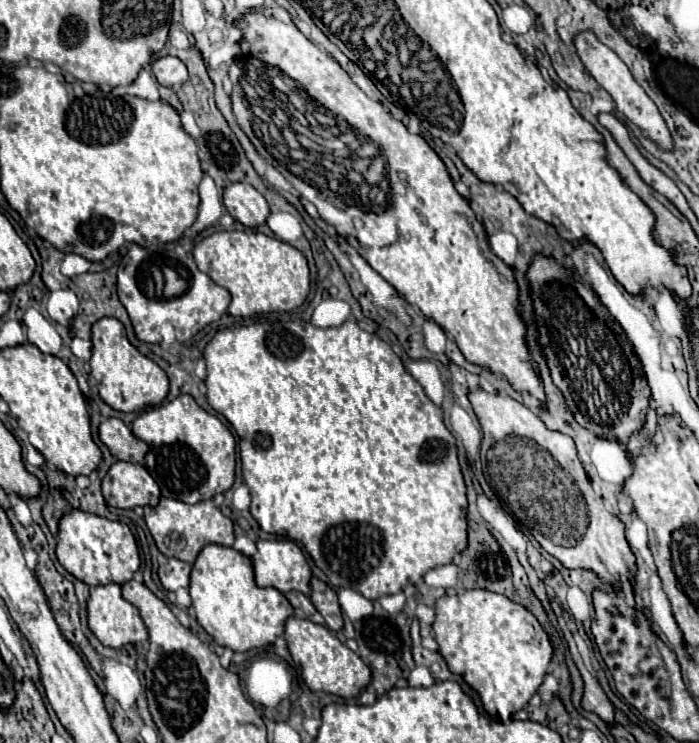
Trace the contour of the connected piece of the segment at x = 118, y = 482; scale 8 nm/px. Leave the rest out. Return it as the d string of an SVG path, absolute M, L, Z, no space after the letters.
M116 462L102 480L102 492L114 508L154 506L160 500L160 488L156 480L146 472L142 464Z

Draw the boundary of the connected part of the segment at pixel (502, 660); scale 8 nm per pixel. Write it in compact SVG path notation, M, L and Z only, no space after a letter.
M466 590L462 596L444 596L436 602L434 638L440 654L448 662L450 672L460 674L482 698L484 710L500 720L510 720L514 712L522 710L540 688L548 664L552 660L552 644L538 624L536 616L510 598L488 590Z

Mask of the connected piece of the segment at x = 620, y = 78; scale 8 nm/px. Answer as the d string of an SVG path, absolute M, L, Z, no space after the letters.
M584 30L584 32L578 32L574 36L574 46L576 46L576 52L580 56L580 60L584 62L586 70L596 78L596 82L614 98L616 102L616 108L618 112L622 112L630 122L634 122L636 126L640 126L644 130L644 134L648 138L652 138L658 146L670 150L672 148L672 138L670 138L670 132L666 128L666 122L662 120L656 104L646 96L646 92L638 86L638 82L632 78L630 70L626 68L626 64L618 58L616 52L612 52L610 48L606 48L596 36L594 32L590 30Z

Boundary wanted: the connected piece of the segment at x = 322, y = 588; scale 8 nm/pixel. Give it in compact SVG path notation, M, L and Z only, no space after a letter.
M312 578L312 594L310 594L310 600L316 606L316 610L324 616L326 626L332 632L340 632L342 626L344 626L344 620L342 620L342 610L340 610L336 592L326 582L322 582L318 578Z

